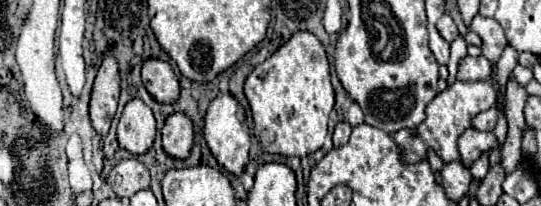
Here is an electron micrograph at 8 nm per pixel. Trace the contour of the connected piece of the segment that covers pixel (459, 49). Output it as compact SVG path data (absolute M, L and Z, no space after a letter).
M458 36L458 38L450 44L450 62L448 62L448 72L450 72L450 76L448 76L448 80L446 80L448 86L456 82L456 68L458 68L458 62L468 54L466 48L468 48L468 44L466 44L464 36Z

